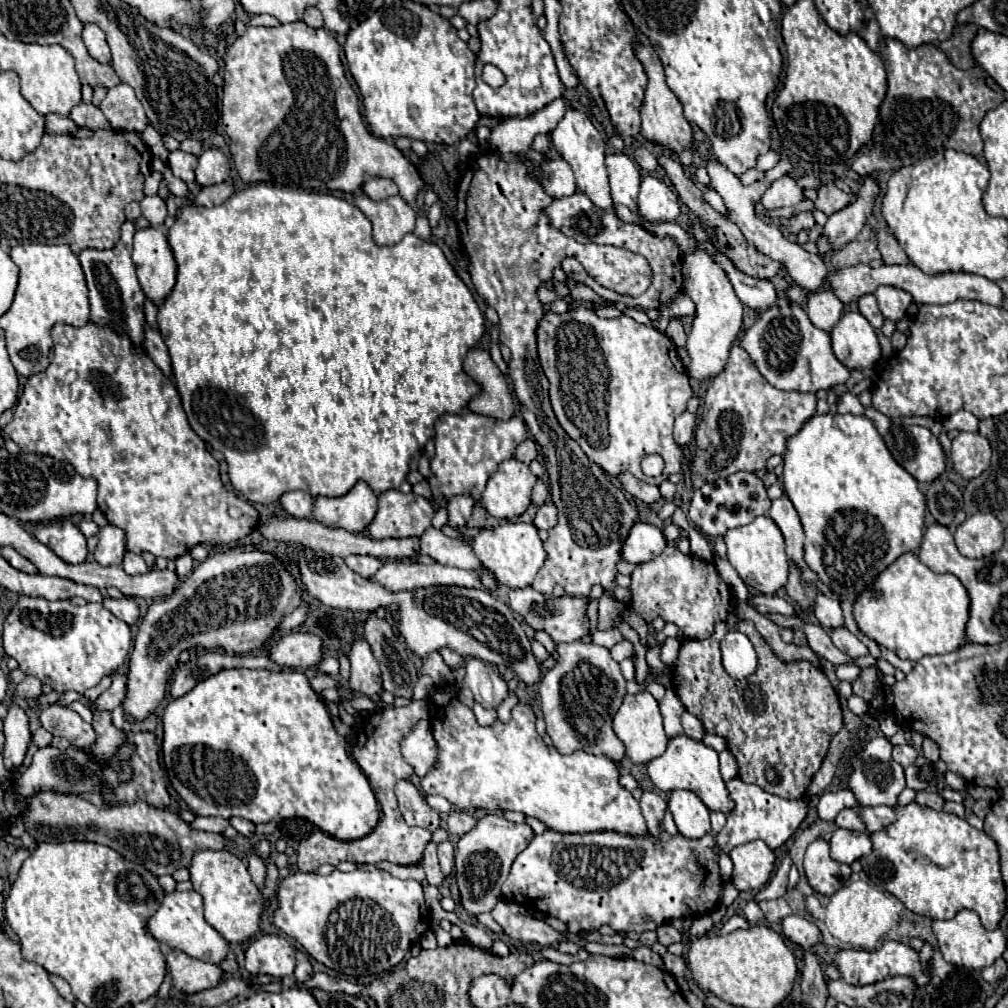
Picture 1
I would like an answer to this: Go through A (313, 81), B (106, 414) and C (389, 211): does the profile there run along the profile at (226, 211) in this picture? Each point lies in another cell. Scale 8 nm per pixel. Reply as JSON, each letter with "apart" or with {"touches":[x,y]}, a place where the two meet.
{"A":{"touches":[293,187]},"B":{"touches":[185,413]},"C":{"touches":[371,229]}}

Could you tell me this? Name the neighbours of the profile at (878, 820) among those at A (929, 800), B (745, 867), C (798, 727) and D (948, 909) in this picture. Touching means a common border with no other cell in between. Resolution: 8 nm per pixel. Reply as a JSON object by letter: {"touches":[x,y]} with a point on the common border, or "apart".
{"A":"apart","B":"apart","C":"apart","D":{"touches":[887,825]}}

